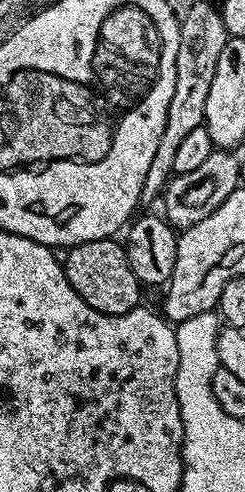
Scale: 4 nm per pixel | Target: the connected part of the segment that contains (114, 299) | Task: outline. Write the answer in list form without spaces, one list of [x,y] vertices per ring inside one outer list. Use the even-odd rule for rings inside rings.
[[[113,237],[87,241],[68,248],[63,255],[63,266],[67,281],[71,281],[71,289],[75,289],[75,293],[79,293],[79,297],[83,297],[91,309],[99,309],[99,313],[104,315],[131,313],[131,309],[142,306],[143,303],[143,284],[131,269],[124,242],[116,243],[117,241]]]

